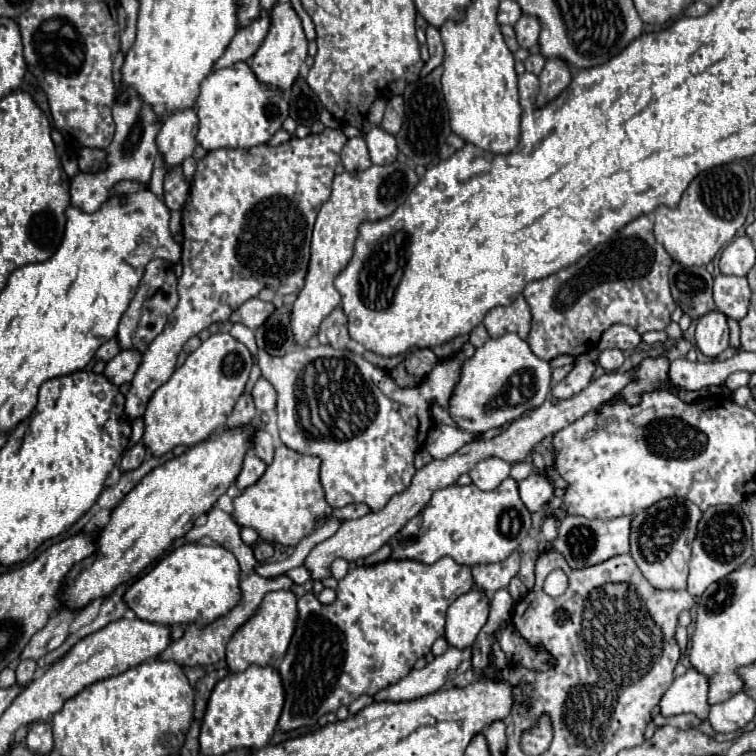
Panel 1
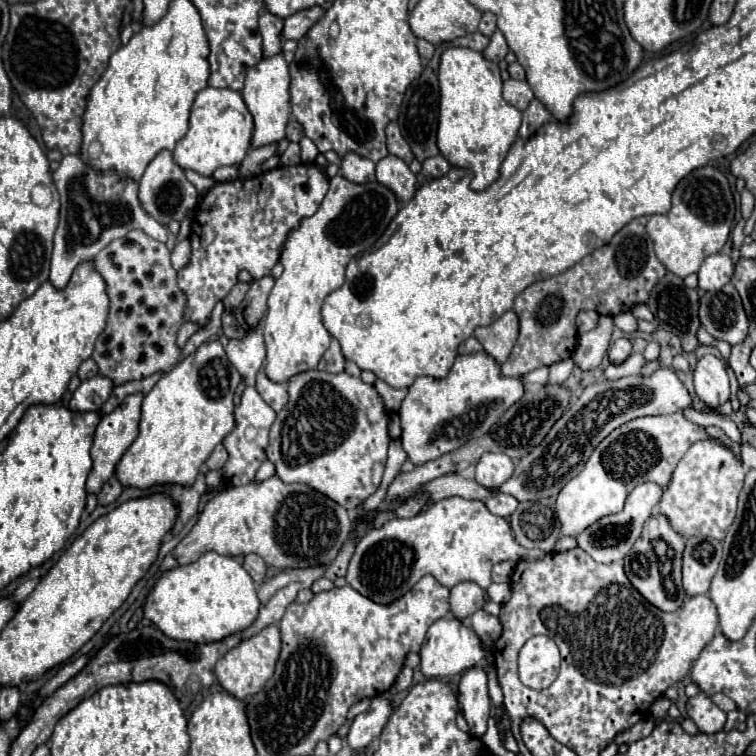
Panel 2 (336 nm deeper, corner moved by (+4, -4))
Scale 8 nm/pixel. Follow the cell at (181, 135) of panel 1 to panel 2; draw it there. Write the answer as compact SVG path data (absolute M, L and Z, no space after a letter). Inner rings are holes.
M161 151L145 169L139 181L139 199L145 211L149 211L159 223L167 225L171 219L181 221L189 209L193 209L199 201L199 191L187 181L183 169L175 163L171 151Z

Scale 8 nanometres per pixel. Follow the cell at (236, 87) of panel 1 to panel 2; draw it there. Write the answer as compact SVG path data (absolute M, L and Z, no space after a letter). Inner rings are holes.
M205 87L197 93L191 107L189 131L177 143L173 157L181 169L193 169L199 175L211 177L211 173L221 165L237 165L245 159L251 149L253 139L253 117L239 91Z

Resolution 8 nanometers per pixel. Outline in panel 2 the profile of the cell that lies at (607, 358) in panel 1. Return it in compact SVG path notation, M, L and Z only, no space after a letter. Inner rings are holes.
M617 339L617 341L609 347L609 361L615 363L615 365L623 363L629 355L631 355L631 341L629 341L629 339Z

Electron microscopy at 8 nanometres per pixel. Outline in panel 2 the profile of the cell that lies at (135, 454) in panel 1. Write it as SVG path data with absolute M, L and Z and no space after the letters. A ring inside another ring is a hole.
M113 475L113 477L103 485L103 489L97 493L97 499L99 499L101 505L109 505L109 503L113 503L113 501L121 495L121 491L123 491L123 487L121 487L117 475Z

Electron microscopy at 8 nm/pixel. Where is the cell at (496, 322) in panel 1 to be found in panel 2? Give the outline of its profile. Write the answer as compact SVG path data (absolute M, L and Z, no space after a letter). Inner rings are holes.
M507 311L491 325L477 327L475 337L479 339L479 343L483 345L483 349L489 355L493 355L499 363L503 363L509 357L517 337L519 337L519 319L517 319L515 311Z

